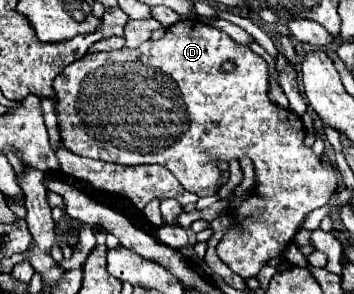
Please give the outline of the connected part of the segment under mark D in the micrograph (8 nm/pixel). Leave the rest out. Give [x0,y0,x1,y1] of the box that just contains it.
[54,20,338,278]

